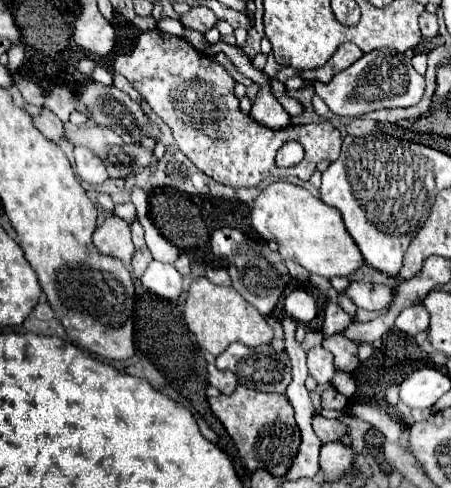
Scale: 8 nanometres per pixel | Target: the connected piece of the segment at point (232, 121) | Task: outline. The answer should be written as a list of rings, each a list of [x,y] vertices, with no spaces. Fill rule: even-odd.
[[[158,30],[142,32],[136,48],[130,54],[116,58],[114,70],[126,76],[142,94],[152,112],[172,130],[178,148],[194,162],[194,166],[220,184],[244,188],[256,186],[268,176],[296,176],[306,182],[318,162],[334,162],[340,154],[342,136],[330,122],[290,124],[282,130],[270,130],[254,122],[238,108],[238,98],[234,96],[236,82],[226,68],[218,60],[198,54],[184,38],[160,34]],[[288,140],[306,146],[304,164],[298,164],[298,168],[278,168],[274,162],[278,146]]]

